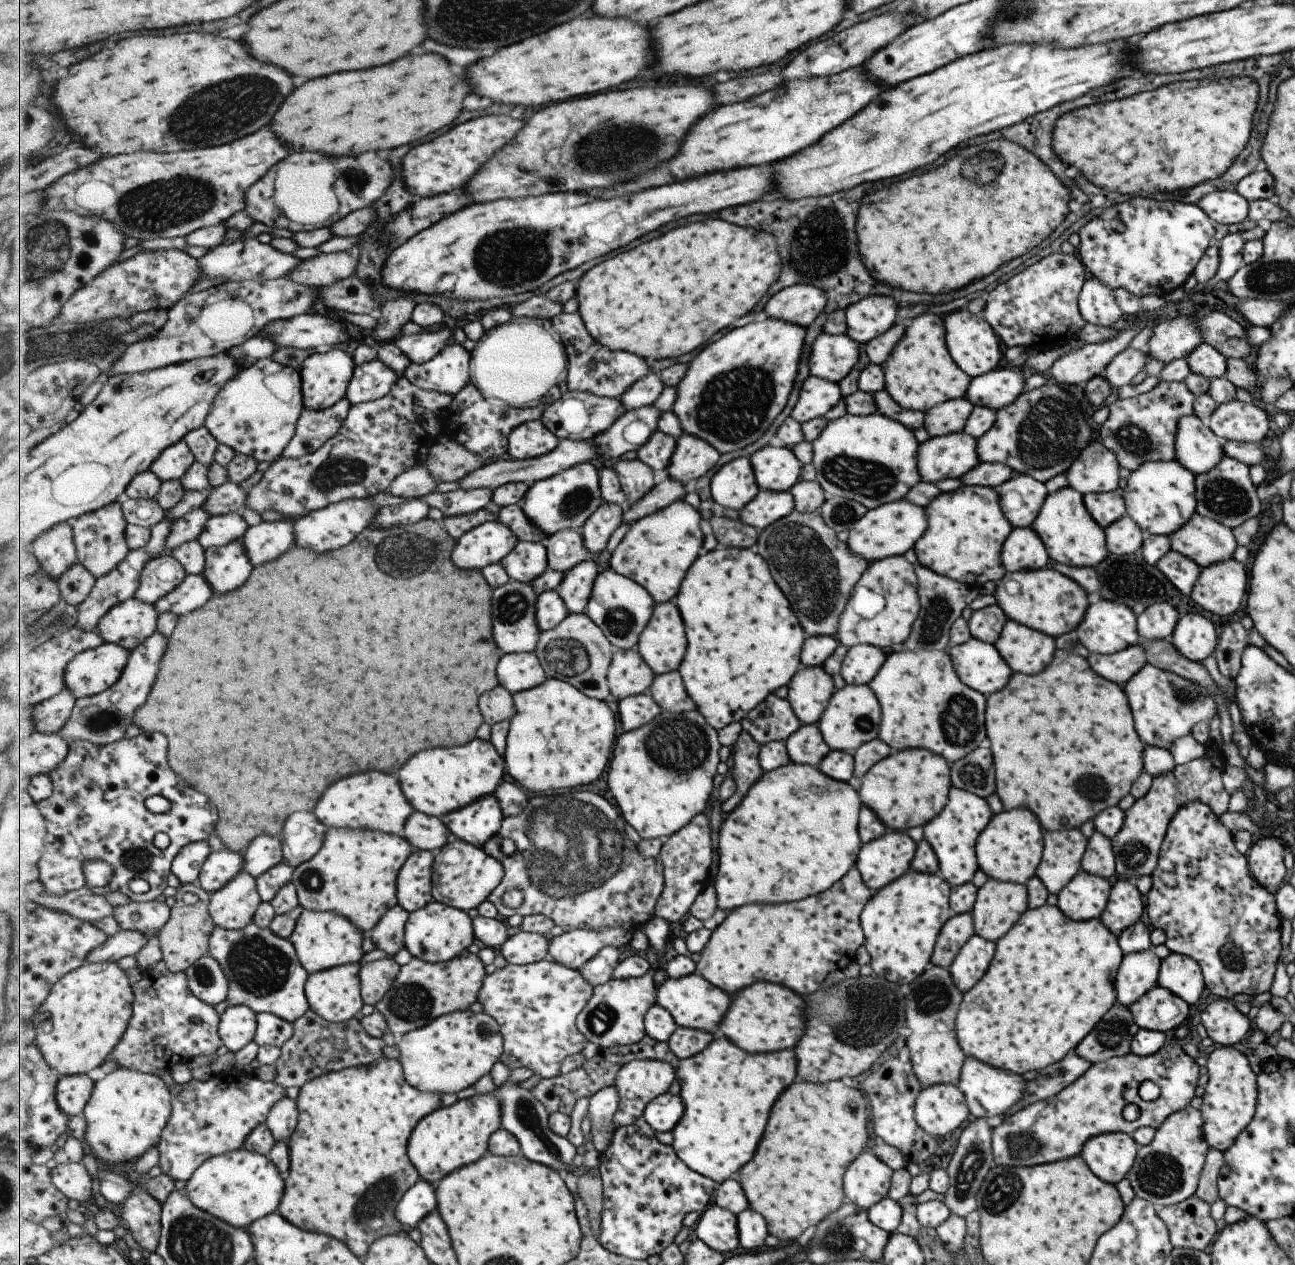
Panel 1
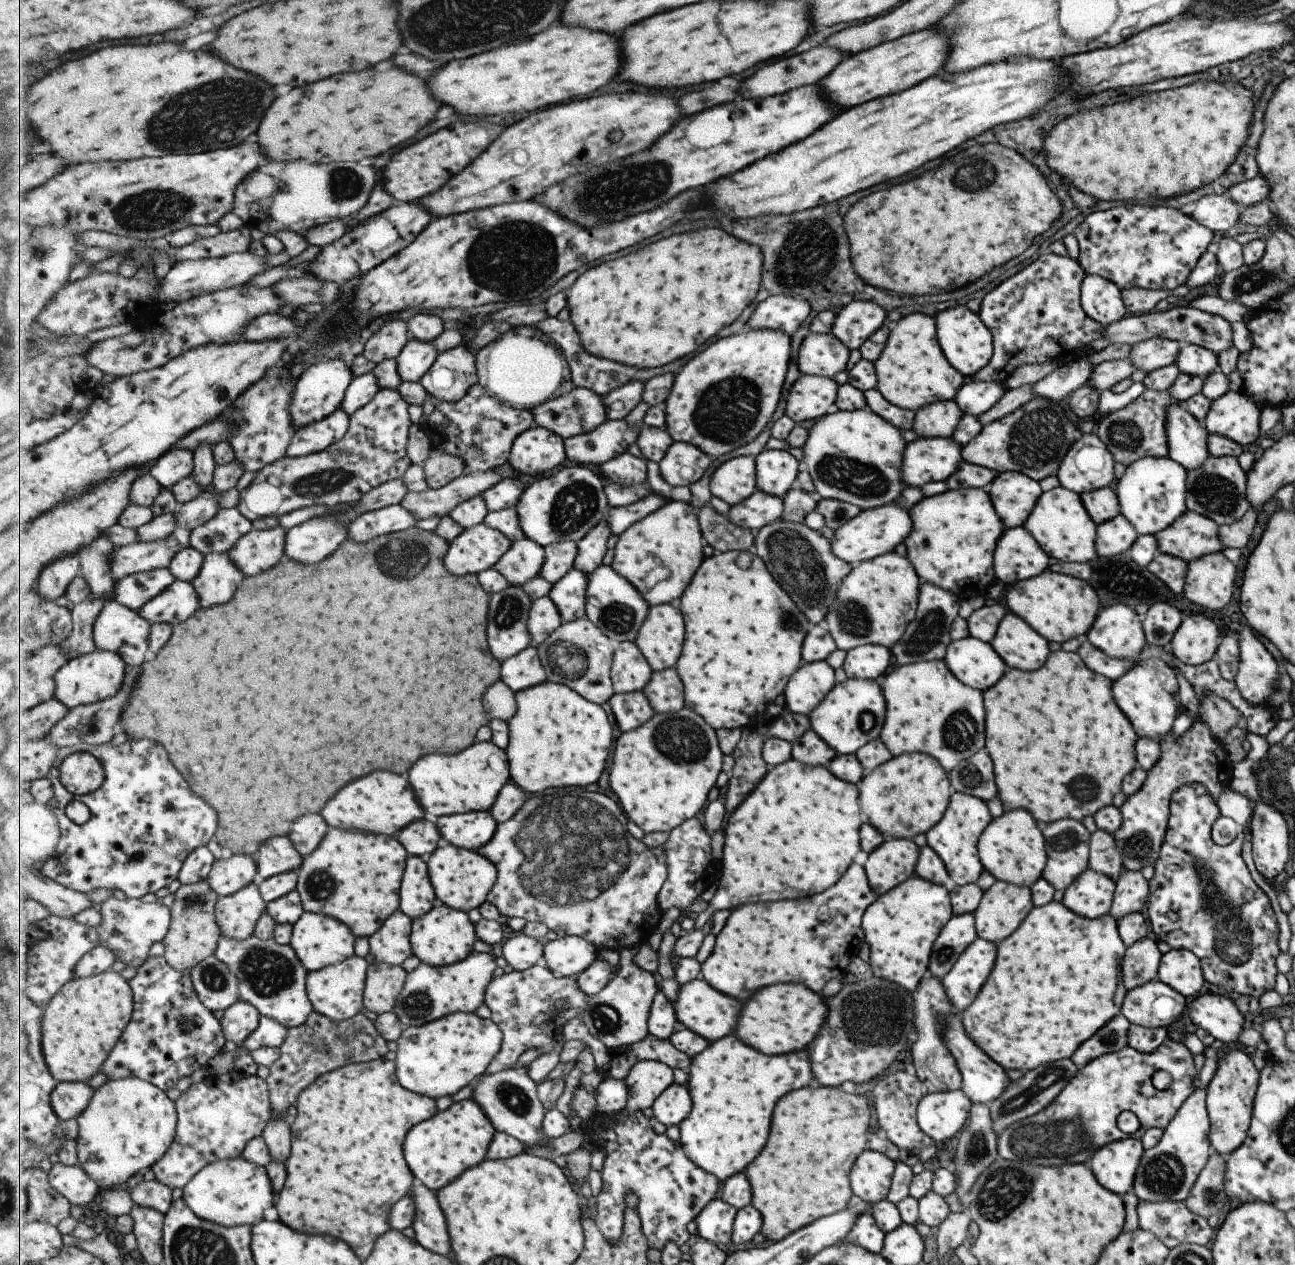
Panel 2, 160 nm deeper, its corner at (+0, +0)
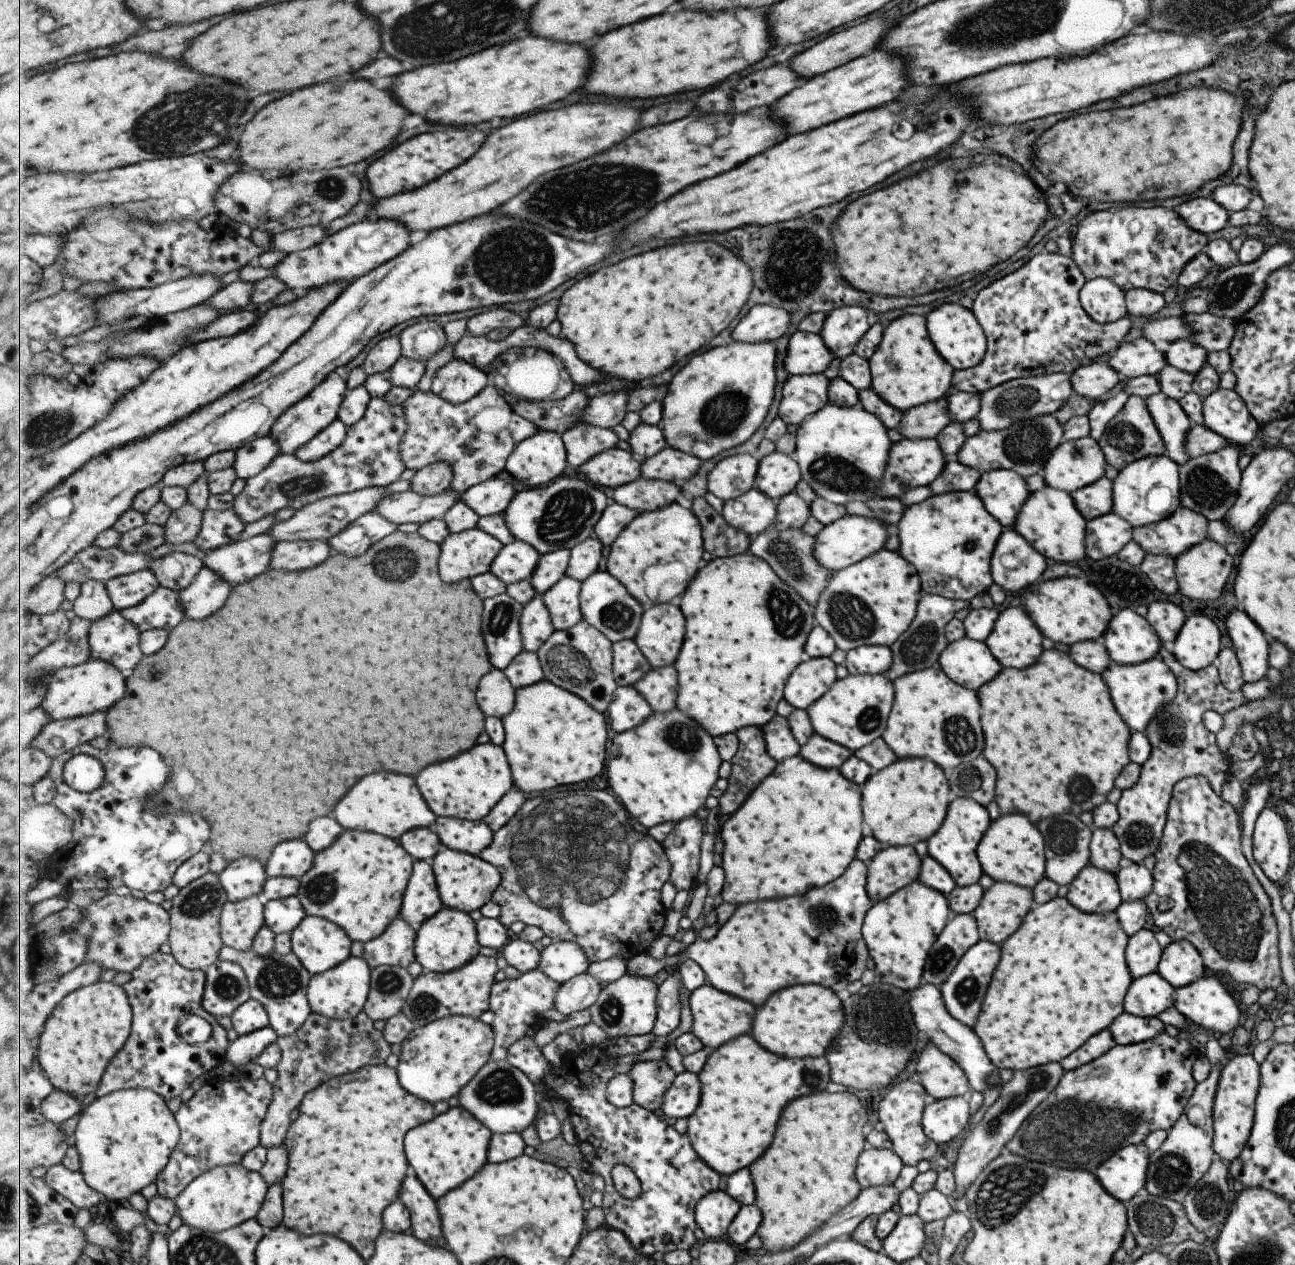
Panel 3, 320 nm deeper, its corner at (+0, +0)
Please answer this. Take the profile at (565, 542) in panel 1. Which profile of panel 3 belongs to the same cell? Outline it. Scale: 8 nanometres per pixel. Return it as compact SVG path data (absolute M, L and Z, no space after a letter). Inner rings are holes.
M569 549L542 555L540 564L530 579L537 595L543 596L551 591L561 579L567 576L571 558L572 552Z

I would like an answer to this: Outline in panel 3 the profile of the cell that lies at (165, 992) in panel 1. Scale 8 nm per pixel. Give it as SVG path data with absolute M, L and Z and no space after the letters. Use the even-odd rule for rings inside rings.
M159 951L155 955L148 956L144 963L131 973L130 981L124 984L124 989L128 992L135 1016L132 1024L132 1034L128 1043L108 1066L108 1070L96 1092L97 1097L111 1094L113 1091L144 1088L160 1094L165 1100L173 1100L173 1098L181 1096L199 1076L207 1074L215 1066L221 1066L223 1062L227 1061L226 1056L231 1042L227 1038L227 1030L219 1024L219 1020L213 1016L213 1013L210 1013L204 1007L206 982L205 970L188 969L176 959L172 952L167 954ZM189 1015L199 1015L211 1023L213 1034L207 1042L192 1045L183 1040L179 1032L179 1025Z

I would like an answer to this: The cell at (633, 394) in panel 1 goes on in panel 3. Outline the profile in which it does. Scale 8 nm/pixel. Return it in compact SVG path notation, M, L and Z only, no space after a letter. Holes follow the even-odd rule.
M623 391L600 394L593 397L588 407L580 414L580 420L587 425L605 427L619 426L628 415L629 394Z

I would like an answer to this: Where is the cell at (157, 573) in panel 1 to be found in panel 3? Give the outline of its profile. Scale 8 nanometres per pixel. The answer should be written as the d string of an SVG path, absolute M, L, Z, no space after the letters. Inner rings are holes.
M151 569L112 578L105 583L117 611L136 607L148 599L160 586Z

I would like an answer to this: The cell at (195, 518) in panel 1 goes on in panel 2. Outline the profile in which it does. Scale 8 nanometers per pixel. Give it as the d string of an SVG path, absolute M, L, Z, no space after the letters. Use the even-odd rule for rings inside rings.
M178 526L165 540L139 540L117 547L108 558L112 575L118 581L133 573L167 569L173 558L190 546L191 533L190 530Z

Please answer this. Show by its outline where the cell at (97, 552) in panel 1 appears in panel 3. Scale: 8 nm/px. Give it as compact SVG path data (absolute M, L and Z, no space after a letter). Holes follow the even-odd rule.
M95 579L82 585L81 594L73 604L76 616L88 620L92 624L109 616L115 610L107 586Z

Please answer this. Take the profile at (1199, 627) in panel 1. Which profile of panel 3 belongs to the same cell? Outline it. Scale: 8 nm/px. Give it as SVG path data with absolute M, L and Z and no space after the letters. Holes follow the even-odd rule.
M1190 616L1184 620L1173 641L1175 660L1182 667L1198 671L1213 664L1220 651L1221 634L1217 626L1205 616Z

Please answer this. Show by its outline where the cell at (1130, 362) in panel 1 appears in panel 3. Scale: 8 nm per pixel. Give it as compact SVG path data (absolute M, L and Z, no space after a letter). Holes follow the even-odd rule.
M1093 362L1070 372L1068 379L1073 392L1093 402L1097 396L1113 388L1120 376L1109 365Z

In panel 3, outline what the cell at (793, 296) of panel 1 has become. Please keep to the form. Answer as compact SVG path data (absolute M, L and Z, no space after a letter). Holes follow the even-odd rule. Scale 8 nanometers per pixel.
M755 306L733 332L733 338L742 343L776 341L786 334L791 314L775 306Z

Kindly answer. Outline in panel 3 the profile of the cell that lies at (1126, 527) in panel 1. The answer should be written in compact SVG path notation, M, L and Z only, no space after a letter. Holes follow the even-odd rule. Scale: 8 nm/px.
M1111 512L1096 516L1085 524L1085 556L1091 560L1116 555L1131 538L1132 526Z

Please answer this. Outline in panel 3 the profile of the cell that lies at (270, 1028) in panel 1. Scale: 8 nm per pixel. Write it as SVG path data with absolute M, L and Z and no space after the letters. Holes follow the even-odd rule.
M271 1026L238 1036L231 1042L226 1058L235 1068L239 1068L257 1060L265 1048L278 1040L277 1031Z

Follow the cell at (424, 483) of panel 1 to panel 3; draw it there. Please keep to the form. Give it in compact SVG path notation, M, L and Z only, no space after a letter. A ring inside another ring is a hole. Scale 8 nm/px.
M373 487L353 491L334 497L318 500L299 509L292 519L277 521L268 530L277 543L281 541L328 541L344 531L352 522L376 510L378 504L387 499L389 495L383 494L383 487Z

